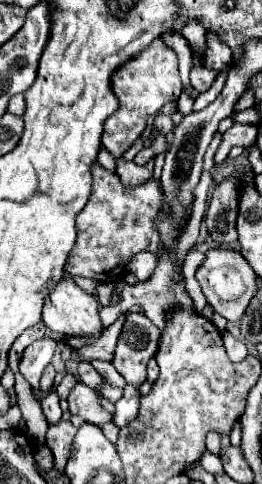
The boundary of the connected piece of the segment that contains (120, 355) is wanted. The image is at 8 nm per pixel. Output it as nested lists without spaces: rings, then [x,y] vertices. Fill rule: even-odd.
[[[126,313],[112,364],[128,384],[140,387],[146,381],[146,363],[154,357],[156,347],[156,325],[144,313]]]

